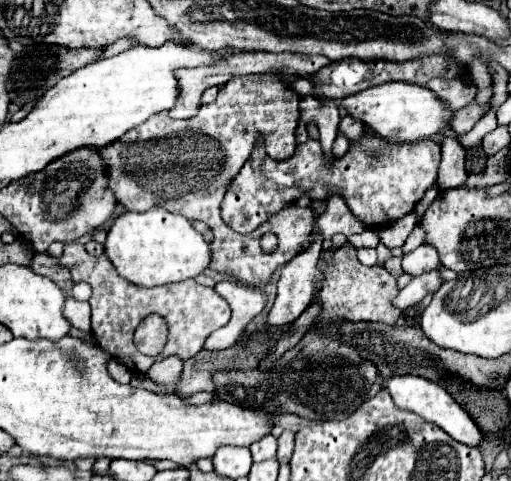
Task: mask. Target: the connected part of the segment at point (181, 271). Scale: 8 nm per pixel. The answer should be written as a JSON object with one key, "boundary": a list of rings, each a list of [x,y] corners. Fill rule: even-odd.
{"boundary":[[[164,208],[120,214],[108,230],[104,252],[122,278],[146,288],[196,278],[208,268],[212,258],[210,244],[192,222]]]}

